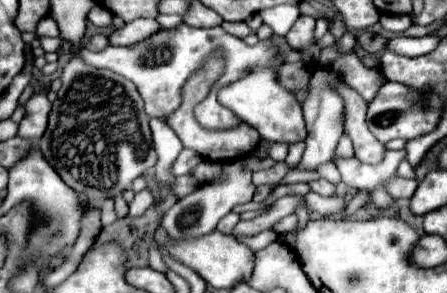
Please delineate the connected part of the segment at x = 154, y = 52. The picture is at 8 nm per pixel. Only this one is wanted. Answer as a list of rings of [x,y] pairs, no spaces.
[[[181,24],[171,30],[161,30],[155,36],[151,36],[149,40],[127,46],[127,48],[107,46],[99,54],[91,52],[87,48],[81,48],[77,56],[81,56],[85,60],[85,64],[89,64],[93,68],[107,68],[107,70],[113,70],[115,74],[121,74],[127,80],[131,80],[137,86],[141,98],[145,100],[145,112],[149,116],[165,118],[181,106],[181,88],[183,88],[185,80],[191,78],[191,74],[195,74],[197,70],[201,70],[205,60],[215,50],[223,52],[225,70],[219,76],[219,80],[211,86],[211,94],[207,94],[207,98],[195,106],[195,116],[203,128],[233,128],[239,124],[239,118],[233,112],[229,112],[229,108],[225,108],[217,102],[217,90],[223,84],[229,84],[229,82],[245,76],[253,66],[261,66],[261,64],[281,66],[277,50],[271,46],[269,40],[259,42],[257,46],[247,46],[241,38],[227,34],[221,26],[201,30],[201,28],[191,28],[187,24]]]

